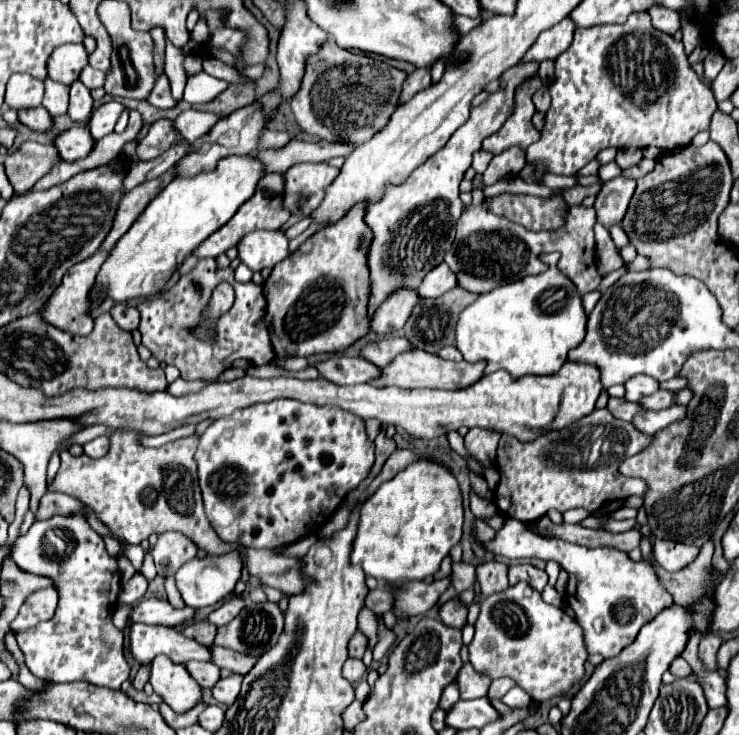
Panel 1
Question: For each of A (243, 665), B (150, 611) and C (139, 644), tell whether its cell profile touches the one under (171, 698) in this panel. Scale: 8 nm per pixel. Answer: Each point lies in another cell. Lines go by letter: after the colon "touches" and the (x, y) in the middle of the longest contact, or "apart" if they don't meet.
A: apart
B: apart
C: touches (167, 657)

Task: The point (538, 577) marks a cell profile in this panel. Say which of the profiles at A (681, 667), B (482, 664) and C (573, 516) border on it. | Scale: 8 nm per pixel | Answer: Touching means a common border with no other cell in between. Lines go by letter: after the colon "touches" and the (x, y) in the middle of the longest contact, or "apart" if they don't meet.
A: apart
B: touches (528, 584)
C: apart

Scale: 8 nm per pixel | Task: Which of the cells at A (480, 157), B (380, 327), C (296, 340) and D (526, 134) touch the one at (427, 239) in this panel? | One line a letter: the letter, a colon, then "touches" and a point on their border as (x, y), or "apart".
A: touches (472, 157)
B: touches (390, 295)
C: touches (366, 262)
D: touches (510, 111)

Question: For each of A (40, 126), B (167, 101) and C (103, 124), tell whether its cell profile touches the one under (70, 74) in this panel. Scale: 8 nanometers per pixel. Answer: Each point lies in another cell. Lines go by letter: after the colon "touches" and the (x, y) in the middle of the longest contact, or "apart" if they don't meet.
A: apart
B: apart
C: apart

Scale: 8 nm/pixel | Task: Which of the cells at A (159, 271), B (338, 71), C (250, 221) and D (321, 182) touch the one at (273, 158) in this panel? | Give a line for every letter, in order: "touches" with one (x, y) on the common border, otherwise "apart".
A: touches (259, 161)
B: touches (335, 141)
C: touches (274, 171)
D: touches (306, 161)

